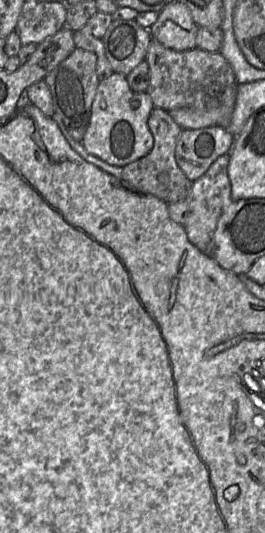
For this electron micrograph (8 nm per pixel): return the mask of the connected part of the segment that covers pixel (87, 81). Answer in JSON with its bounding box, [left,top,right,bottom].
[44,48,99,142]

